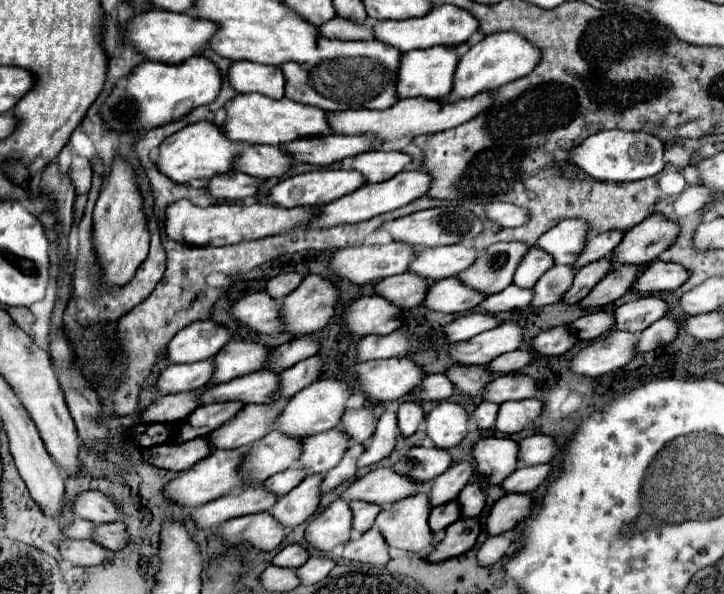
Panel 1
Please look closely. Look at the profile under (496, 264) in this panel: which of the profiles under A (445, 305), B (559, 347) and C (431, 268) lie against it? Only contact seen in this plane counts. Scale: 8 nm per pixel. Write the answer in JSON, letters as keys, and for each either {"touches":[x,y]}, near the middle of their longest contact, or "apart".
{"A":{"touches":[471,286]},"B":"apart","C":{"touches":[471,265]}}

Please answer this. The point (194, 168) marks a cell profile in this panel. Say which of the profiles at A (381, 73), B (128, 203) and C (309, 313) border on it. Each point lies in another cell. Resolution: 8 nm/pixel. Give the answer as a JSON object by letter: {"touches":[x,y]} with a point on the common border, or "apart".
{"A":"apart","B":"apart","C":"apart"}

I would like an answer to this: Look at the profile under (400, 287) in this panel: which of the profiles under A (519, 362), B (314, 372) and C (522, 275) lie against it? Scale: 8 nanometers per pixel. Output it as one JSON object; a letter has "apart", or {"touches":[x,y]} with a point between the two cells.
{"A":"apart","B":"apart","C":"apart"}

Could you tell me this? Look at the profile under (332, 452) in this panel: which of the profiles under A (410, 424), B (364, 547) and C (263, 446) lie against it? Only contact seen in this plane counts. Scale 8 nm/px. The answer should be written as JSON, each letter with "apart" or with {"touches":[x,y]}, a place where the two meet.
{"A":"apart","B":"apart","C":{"touches":[300,452]}}

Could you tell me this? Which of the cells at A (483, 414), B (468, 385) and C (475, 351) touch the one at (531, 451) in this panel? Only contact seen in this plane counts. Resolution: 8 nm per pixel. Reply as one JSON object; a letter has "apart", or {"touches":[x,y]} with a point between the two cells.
{"A":"apart","B":"apart","C":"apart"}

